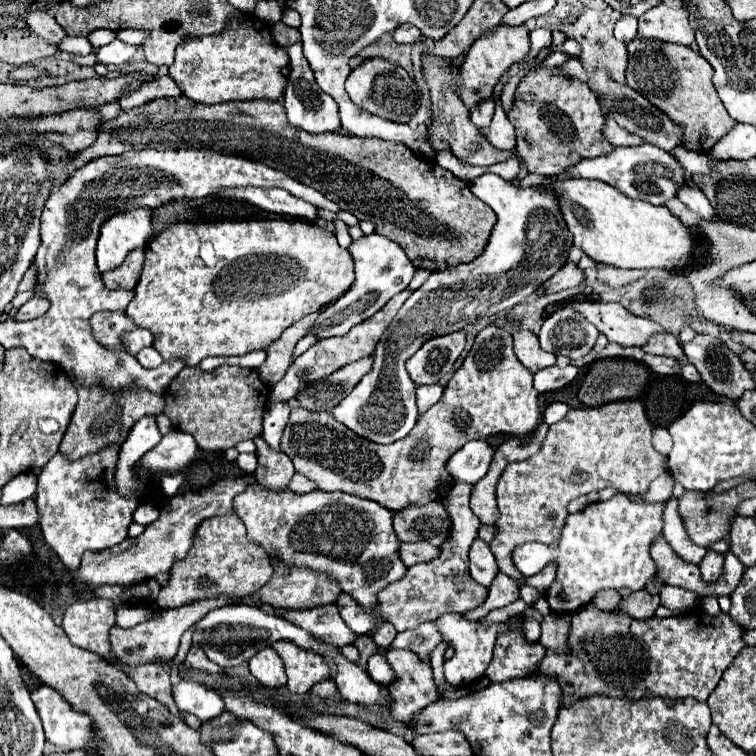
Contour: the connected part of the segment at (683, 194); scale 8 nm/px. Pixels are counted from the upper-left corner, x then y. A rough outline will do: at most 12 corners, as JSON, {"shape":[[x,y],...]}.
{"shape":[[690,182],[676,198],[704,220],[716,218],[714,208],[702,190]]}

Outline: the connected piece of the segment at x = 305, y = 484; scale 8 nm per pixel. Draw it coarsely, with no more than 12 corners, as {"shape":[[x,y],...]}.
{"shape":[[300,474],[292,476],[288,488],[306,494],[316,490],[316,484]]}

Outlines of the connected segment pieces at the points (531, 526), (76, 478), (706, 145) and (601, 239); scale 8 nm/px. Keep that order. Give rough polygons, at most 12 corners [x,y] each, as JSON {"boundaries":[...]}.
{"boundaries":[[[638,400],[578,408],[496,486],[500,572],[544,594],[556,562],[514,566],[556,544],[580,494],[636,496],[668,468]],[[118,444],[38,476],[44,540],[70,570],[128,536]],[[628,42],[626,84],[706,152],[736,122],[690,46]],[[600,180],[556,188],[574,246],[616,268],[674,272],[694,236],[666,206]]]}

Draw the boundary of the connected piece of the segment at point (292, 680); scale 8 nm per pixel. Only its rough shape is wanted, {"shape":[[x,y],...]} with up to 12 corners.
{"shape":[[288,640],[272,648],[280,654],[288,690],[306,694],[330,678],[320,654]]}

